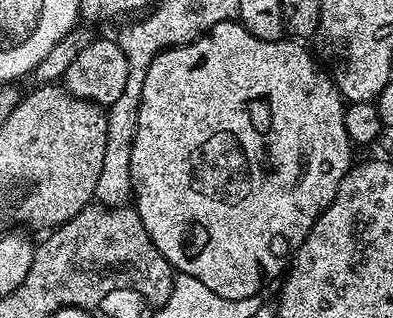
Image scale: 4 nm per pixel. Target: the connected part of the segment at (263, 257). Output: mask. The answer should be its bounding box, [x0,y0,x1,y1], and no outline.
[131,20,353,300]

